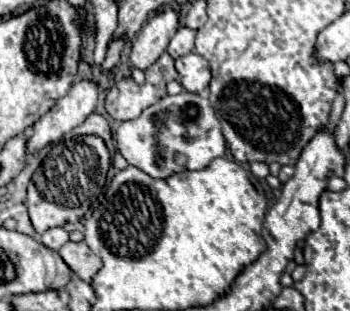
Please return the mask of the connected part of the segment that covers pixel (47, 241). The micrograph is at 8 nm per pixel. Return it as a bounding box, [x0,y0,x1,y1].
[40,227,68,251]

